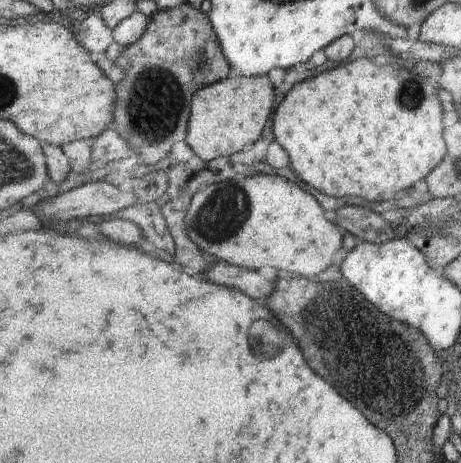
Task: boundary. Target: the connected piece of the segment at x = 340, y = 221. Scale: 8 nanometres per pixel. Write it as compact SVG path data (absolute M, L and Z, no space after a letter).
M341 206L334 213L337 216L337 226L352 234L358 241L385 244L395 237L390 224L367 208Z

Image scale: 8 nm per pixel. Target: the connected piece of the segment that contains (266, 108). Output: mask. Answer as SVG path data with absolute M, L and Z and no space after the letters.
M267 75L258 77L229 76L204 86L191 97L191 114L185 142L201 160L213 160L250 147L269 120L273 106L273 89Z

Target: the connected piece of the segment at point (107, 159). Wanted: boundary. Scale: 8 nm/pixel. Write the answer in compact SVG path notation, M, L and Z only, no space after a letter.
M107 128L103 134L92 139L93 158L95 162L104 162L109 164L113 161L122 161L123 159L132 158L135 155L133 148L125 138L121 138L117 131Z

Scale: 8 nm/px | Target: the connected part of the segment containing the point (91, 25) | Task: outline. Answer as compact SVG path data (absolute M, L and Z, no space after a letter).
M99 13L89 15L81 22L76 37L79 44L96 57L105 54L107 48L113 44L113 30L105 24Z

